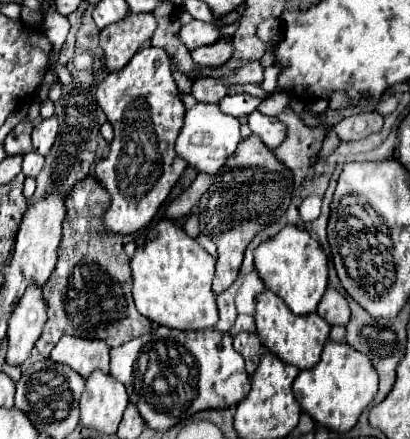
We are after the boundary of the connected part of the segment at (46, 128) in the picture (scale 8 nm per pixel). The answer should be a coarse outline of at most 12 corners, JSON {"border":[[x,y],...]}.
{"border":[[56,117],[32,129],[34,151],[46,155],[58,133]]}

